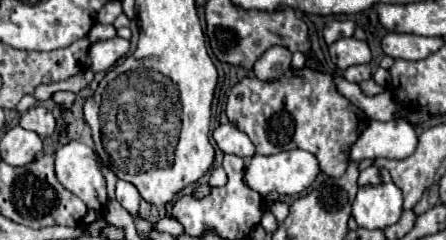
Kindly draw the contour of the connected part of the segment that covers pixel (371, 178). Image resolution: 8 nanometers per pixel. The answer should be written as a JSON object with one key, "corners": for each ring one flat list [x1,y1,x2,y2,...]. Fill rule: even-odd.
{"corners":[[372,165,369,168,361,171,357,181,358,186,362,187,365,185,376,185,381,183,383,181,382,172,383,171,381,171,381,169,375,165]]}

